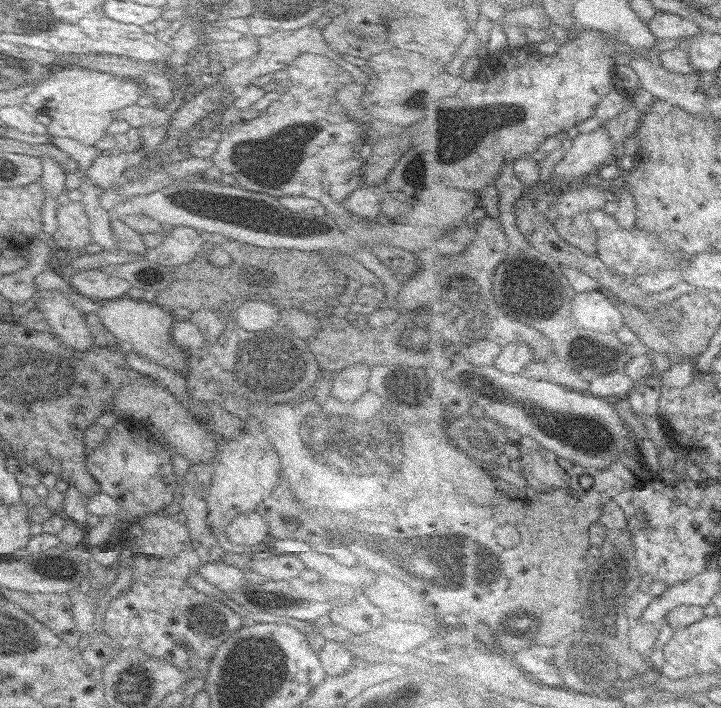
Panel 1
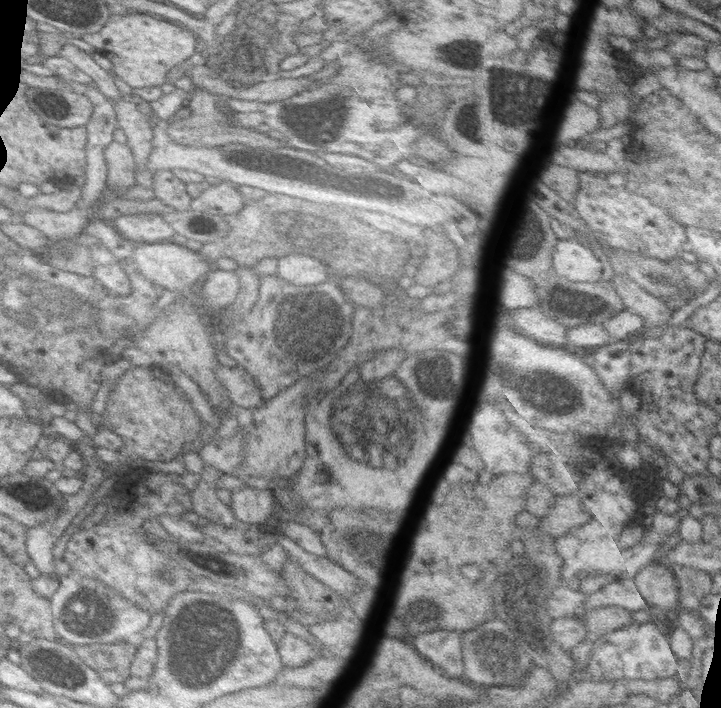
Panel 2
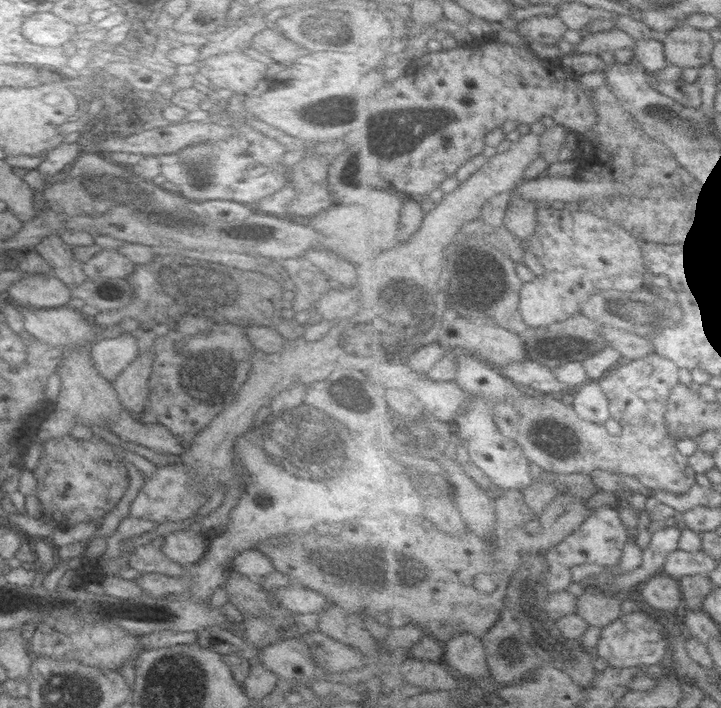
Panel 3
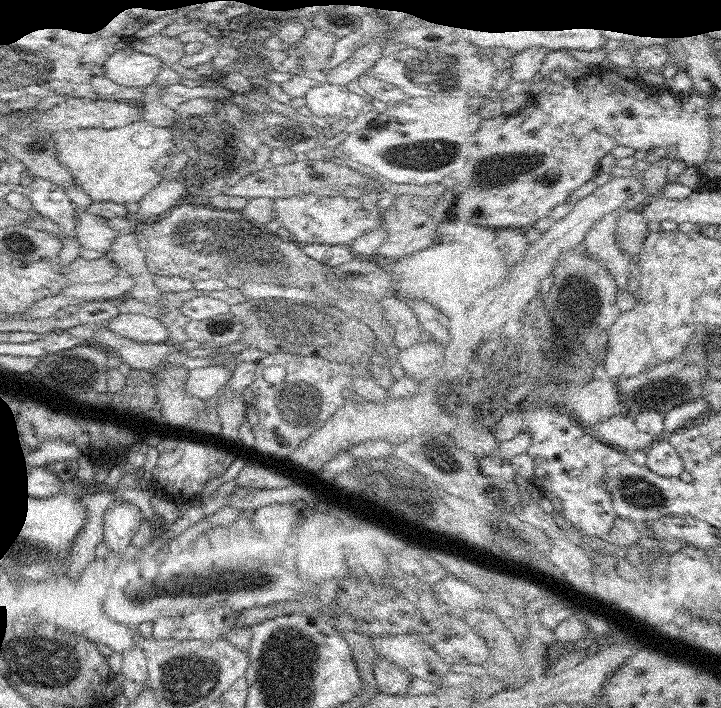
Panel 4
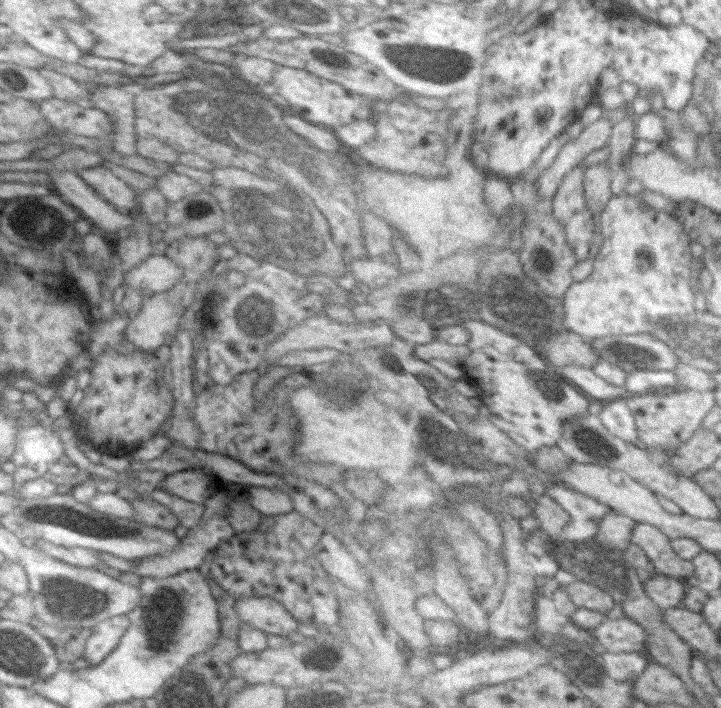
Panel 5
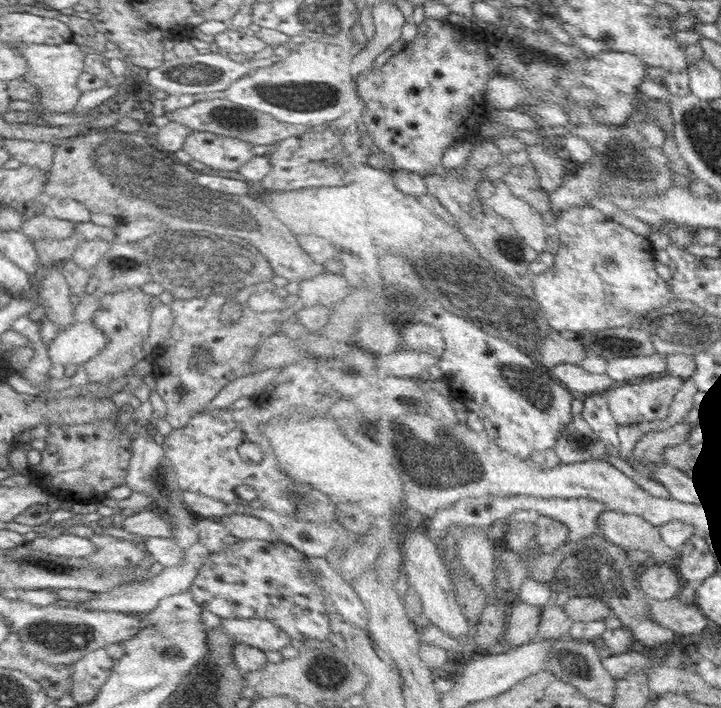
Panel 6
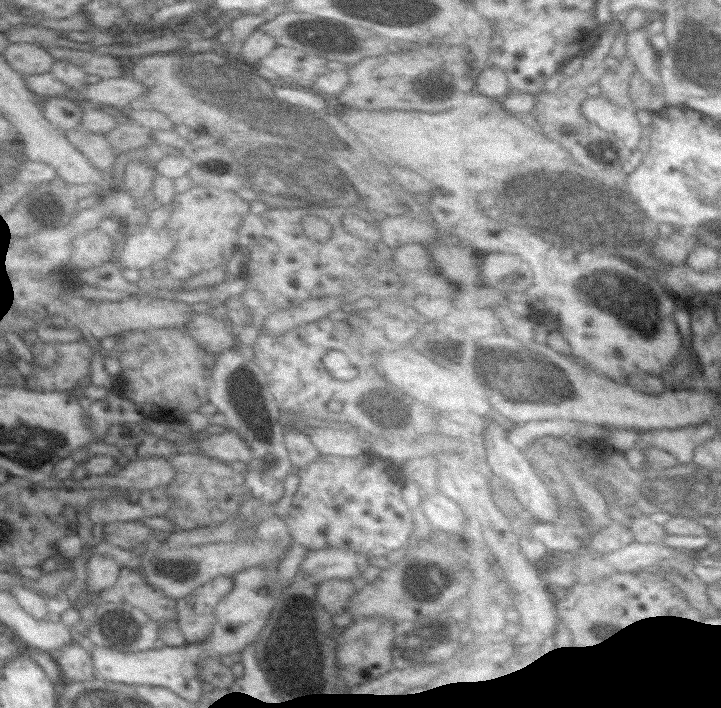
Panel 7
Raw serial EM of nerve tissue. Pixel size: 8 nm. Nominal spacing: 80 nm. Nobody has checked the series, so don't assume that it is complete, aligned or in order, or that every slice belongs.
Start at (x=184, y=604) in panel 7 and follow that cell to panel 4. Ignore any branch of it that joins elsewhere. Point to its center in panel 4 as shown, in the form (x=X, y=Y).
(x=234, y=698)

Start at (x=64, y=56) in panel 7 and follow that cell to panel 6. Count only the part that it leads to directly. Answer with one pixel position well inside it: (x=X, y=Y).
(x=40, y=155)

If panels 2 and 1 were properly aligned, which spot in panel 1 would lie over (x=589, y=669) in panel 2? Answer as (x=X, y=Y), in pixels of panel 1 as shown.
(x=669, y=665)

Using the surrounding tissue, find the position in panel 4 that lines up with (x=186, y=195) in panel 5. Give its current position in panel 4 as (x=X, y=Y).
(x=209, y=314)

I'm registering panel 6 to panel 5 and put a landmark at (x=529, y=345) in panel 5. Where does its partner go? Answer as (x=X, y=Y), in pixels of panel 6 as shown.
(x=505, y=341)

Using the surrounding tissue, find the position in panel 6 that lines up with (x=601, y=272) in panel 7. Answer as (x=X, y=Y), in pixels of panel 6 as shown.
(x=510, y=360)

